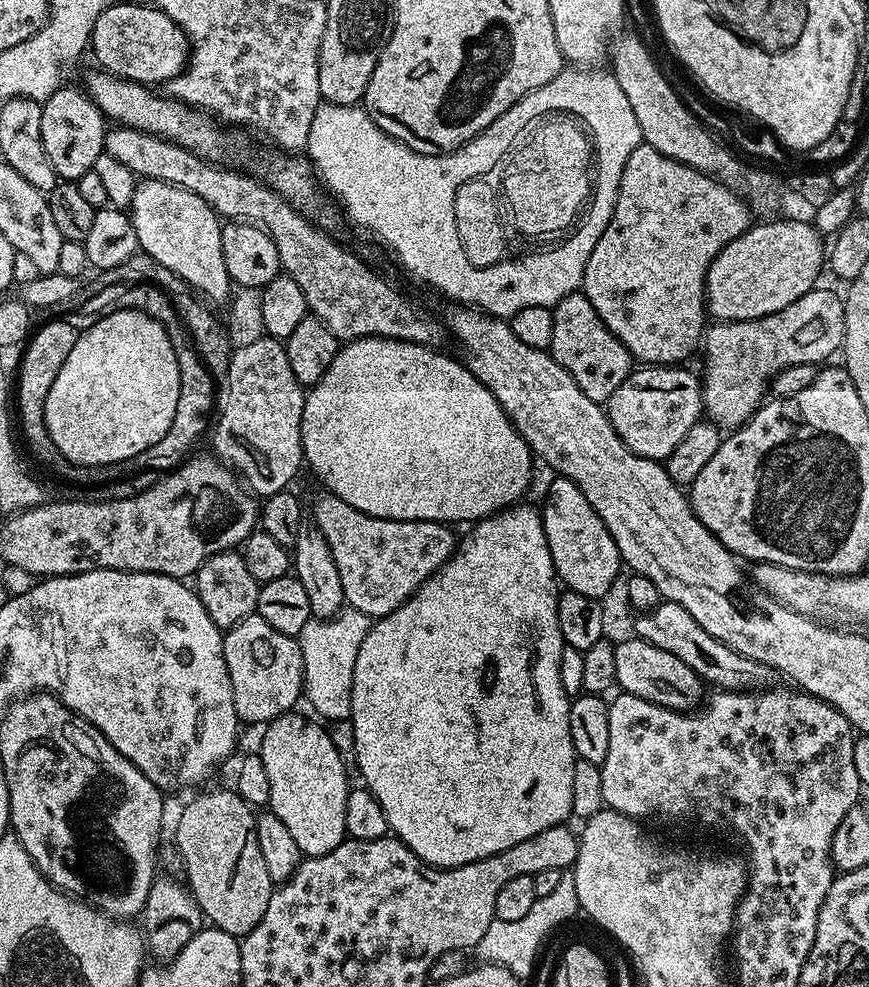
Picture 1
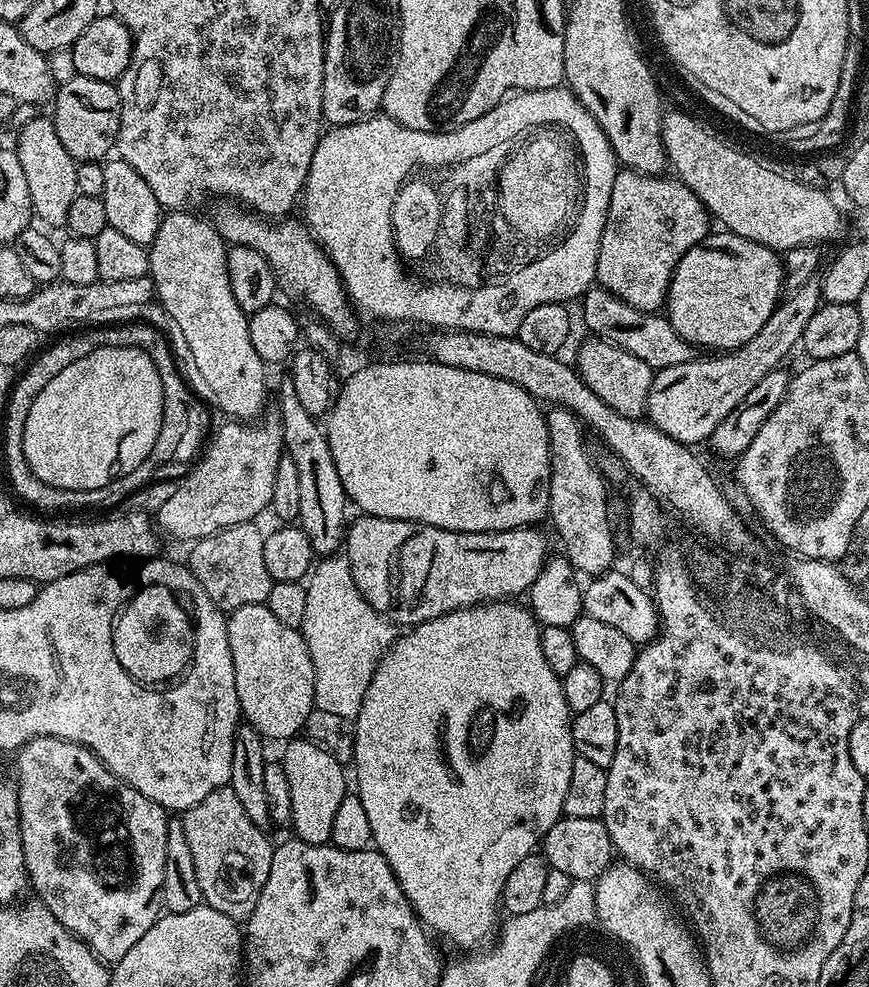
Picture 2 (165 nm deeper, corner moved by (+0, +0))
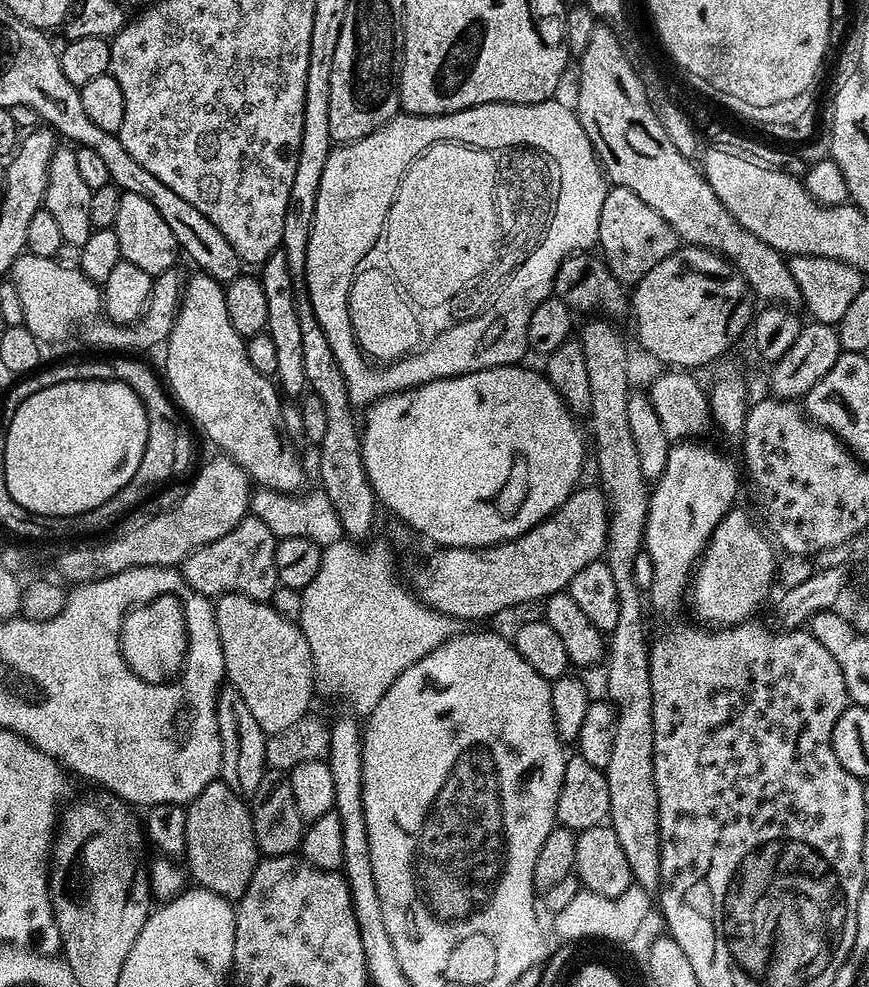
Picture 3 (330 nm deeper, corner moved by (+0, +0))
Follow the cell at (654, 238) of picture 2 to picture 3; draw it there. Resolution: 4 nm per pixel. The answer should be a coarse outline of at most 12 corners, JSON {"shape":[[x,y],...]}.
{"shape":[[609,187],[598,248],[636,285],[677,247],[634,190]]}

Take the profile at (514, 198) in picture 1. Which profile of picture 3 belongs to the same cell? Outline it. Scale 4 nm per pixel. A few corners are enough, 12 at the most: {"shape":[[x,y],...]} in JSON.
{"shape":[[559,99],[333,147],[353,405],[516,366],[610,181]]}

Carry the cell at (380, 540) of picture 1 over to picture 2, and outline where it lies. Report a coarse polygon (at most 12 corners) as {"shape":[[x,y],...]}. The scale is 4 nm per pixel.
{"shape":[[536,526],[346,528],[362,598],[397,626],[529,591]]}

